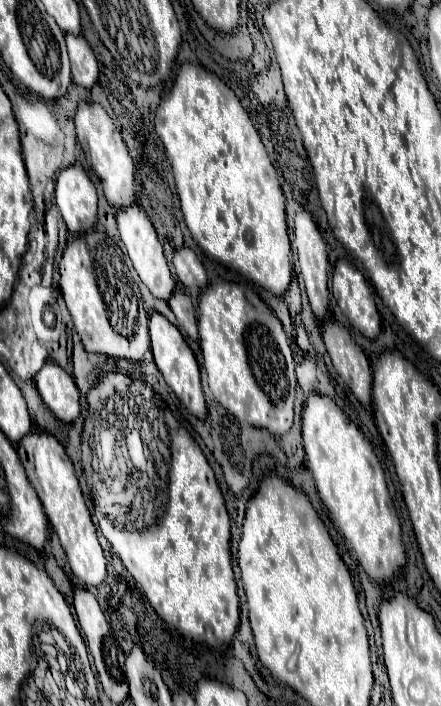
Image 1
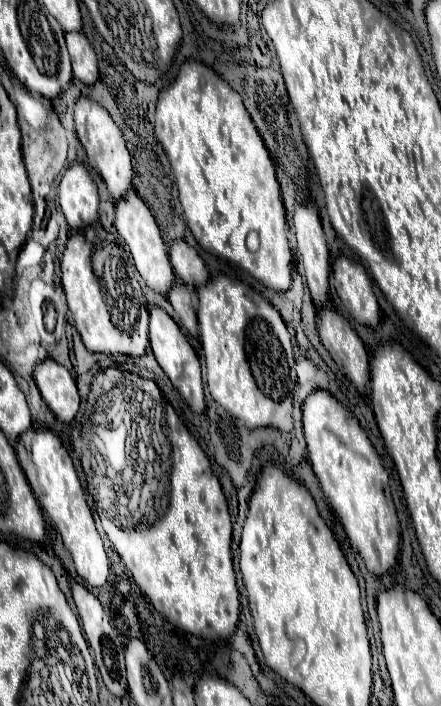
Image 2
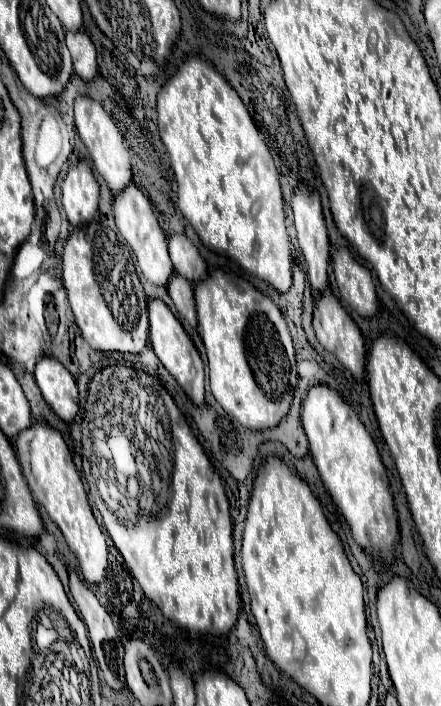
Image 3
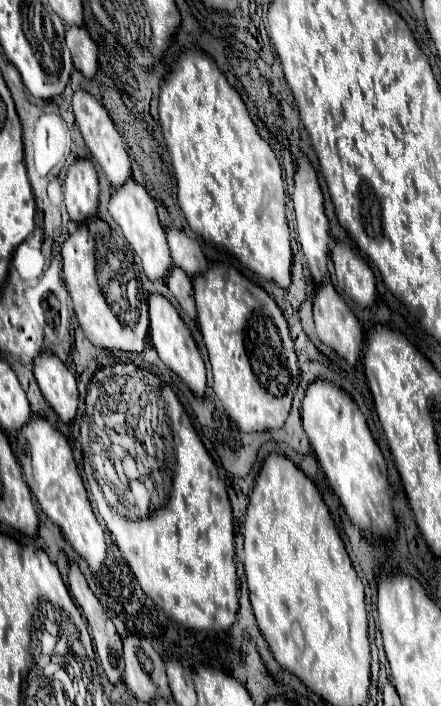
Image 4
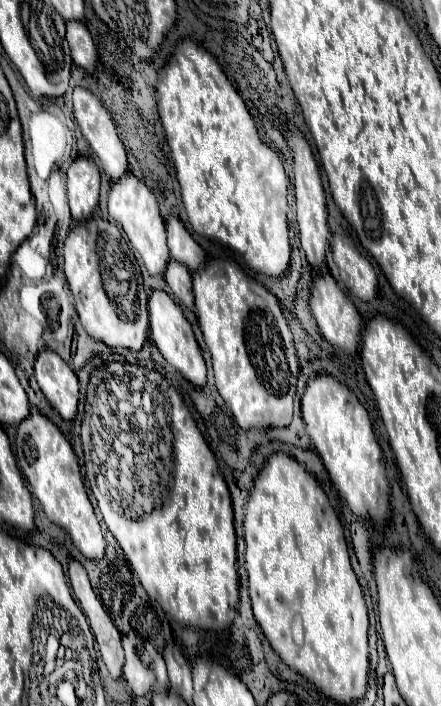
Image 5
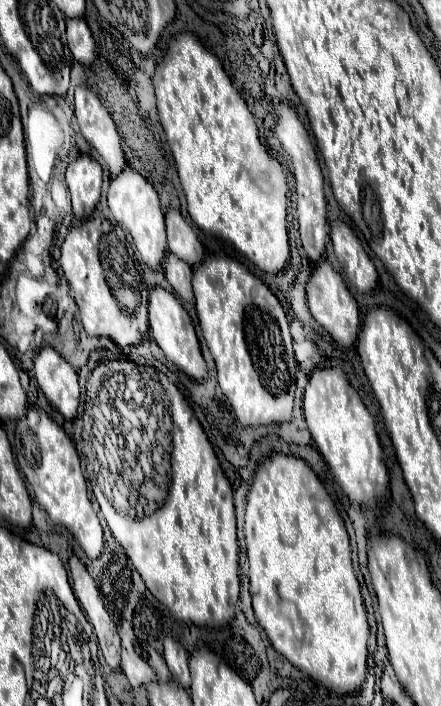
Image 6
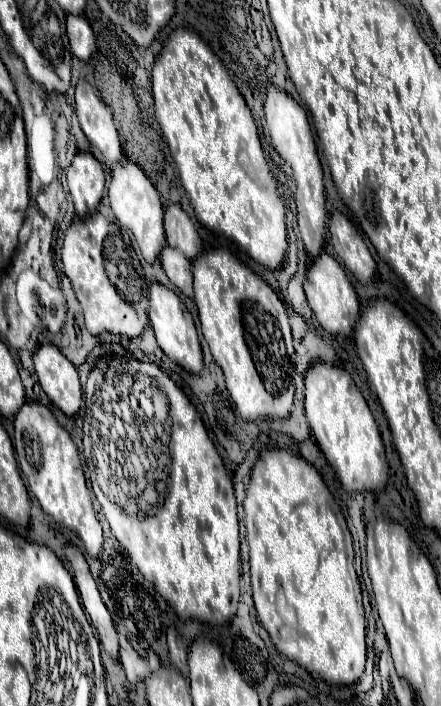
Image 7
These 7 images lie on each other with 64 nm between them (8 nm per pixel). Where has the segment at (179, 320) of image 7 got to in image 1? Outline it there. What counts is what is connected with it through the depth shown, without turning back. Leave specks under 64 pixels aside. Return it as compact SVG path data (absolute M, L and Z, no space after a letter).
M152 312L150 314L150 340L152 340L154 362L156 362L158 370L162 372L166 384L172 388L172 392L186 406L188 412L192 412L198 420L204 420L206 418L206 400L204 400L204 392L202 392L202 384L200 384L198 362L196 362L192 350L188 348L186 340L182 338L182 334L178 332L178 328L174 324L170 324L162 314Z

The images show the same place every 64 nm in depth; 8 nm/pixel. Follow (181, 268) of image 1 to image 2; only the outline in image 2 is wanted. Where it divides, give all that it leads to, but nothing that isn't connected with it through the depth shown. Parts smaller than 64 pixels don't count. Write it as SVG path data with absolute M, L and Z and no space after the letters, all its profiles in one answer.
M174 240L172 242L172 248L170 248L170 264L174 268L174 274L186 286L198 288L198 286L206 284L206 280L208 280L208 272L206 272L204 260L184 240Z

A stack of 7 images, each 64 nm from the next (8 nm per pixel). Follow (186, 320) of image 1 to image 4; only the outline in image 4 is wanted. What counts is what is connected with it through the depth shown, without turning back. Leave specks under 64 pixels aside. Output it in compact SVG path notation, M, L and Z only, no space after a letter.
M172 268L168 278L166 278L166 286L168 290L174 294L174 298L178 300L180 308L190 316L190 320L196 320L196 306L194 306L194 290L192 290L192 280L180 270L180 268Z

